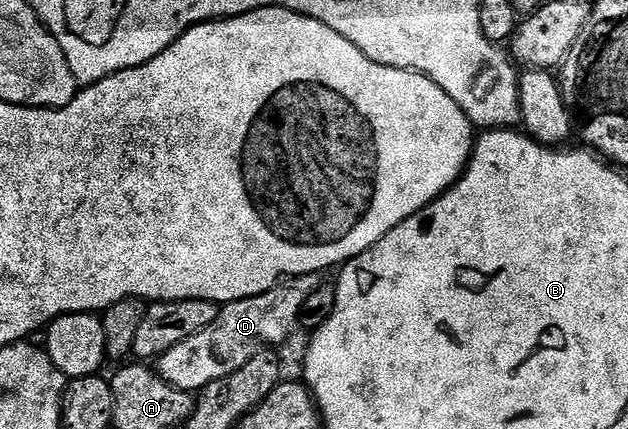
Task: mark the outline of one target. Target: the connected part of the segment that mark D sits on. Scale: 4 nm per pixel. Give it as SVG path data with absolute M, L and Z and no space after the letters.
M315 273L302 277L288 278L269 289L263 295L255 295L251 299L239 299L230 305L220 306L215 323L211 327L203 327L203 331L195 331L191 339L183 339L183 343L175 343L171 351L156 358L155 368L161 378L171 383L184 393L196 394L207 387L207 383L215 383L215 379L223 379L235 371L239 371L255 354L263 349L278 347L298 328L301 320L301 308L311 295L323 284L322 278Z

